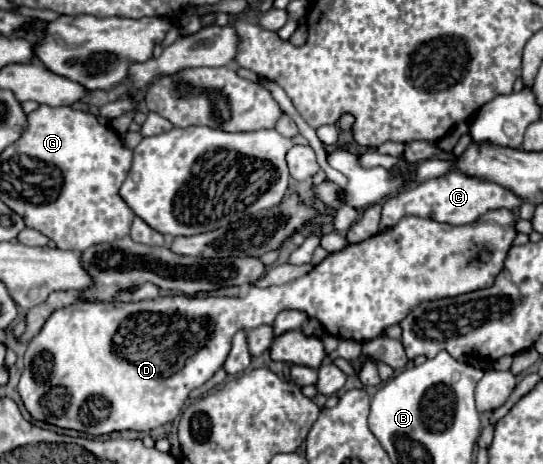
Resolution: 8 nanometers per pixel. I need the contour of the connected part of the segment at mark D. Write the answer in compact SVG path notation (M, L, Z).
M509 209L487 211L477 221L461 227L437 223L433 219L403 217L397 227L393 225L361 243L347 245L345 249L327 255L305 277L285 285L251 285L245 297L171 295L153 301L75 303L61 307L27 345L25 369L17 385L17 389L21 389L21 401L33 419L61 429L73 429L87 435L107 435L125 429L151 431L171 423L179 415L189 393L223 367L231 351L231 339L237 331L271 325L277 313L295 309L307 313L307 317L319 319L323 329L337 339L365 343L383 337L387 327L399 325L405 319L405 313L411 313L421 301L457 297L493 285L517 235L515 223L517 217Z

